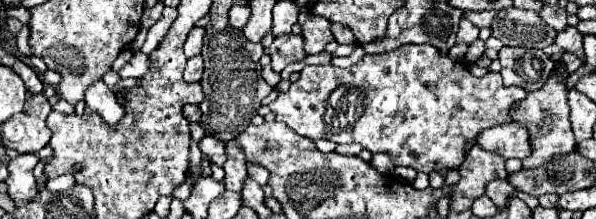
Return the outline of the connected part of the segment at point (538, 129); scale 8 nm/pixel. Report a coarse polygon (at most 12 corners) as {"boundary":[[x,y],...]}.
{"boundary":[[550,75],[512,109],[540,167],[576,149],[564,81]]}

